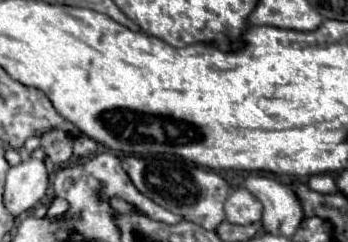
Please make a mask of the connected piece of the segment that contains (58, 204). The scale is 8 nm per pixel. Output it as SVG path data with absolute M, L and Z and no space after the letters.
M55 197L55 199L51 199L45 217L47 217L47 219L59 219L59 217L65 215L67 209L69 209L69 203L67 203L65 199L61 199L61 197Z

